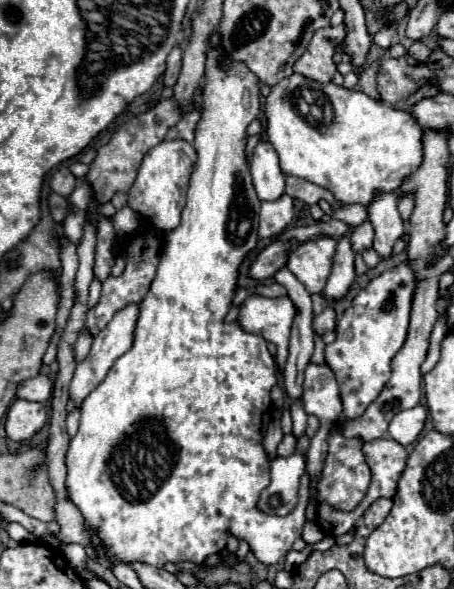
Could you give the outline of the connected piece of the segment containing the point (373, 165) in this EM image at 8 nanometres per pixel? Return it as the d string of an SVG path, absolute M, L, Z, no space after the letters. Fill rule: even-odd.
M293 73L271 87L263 113L265 135L281 159L281 171L329 189L335 199L345 205L367 205L375 191L395 191L423 161L423 129L415 123L409 111L379 103L361 91L351 91L335 83L321 85ZM299 87L321 89L325 93L323 117L319 121L307 121L293 105L293 93Z

